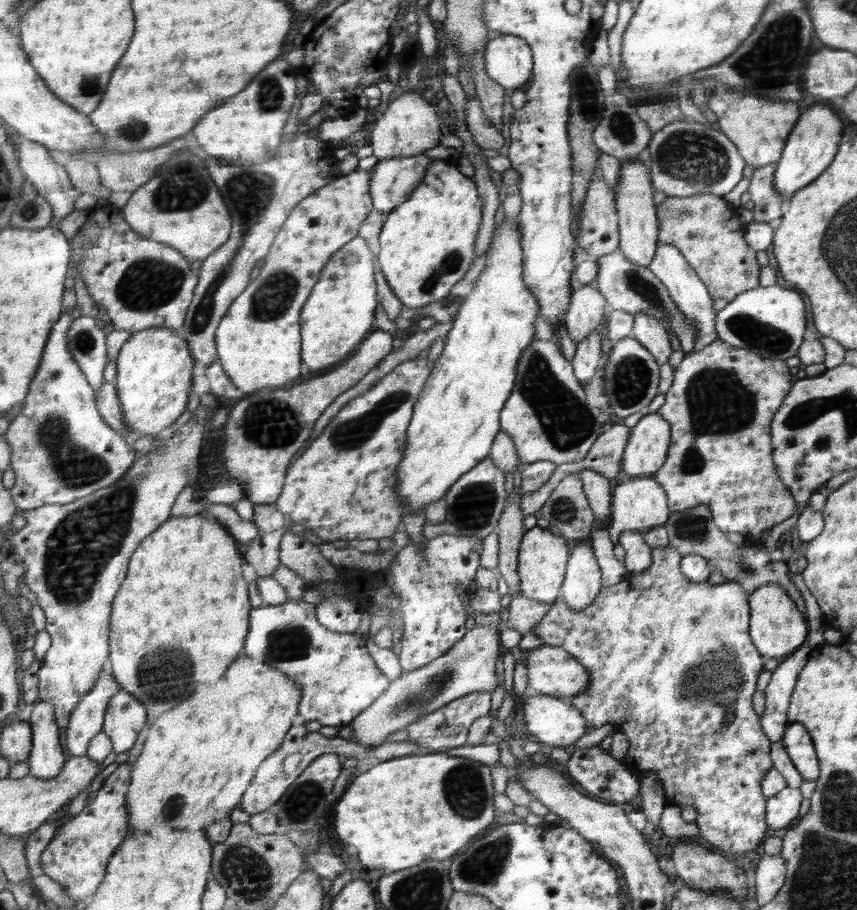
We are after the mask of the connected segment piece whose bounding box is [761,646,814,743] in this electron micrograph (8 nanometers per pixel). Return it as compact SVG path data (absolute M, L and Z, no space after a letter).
M810 646L795 650L794 654L786 657L772 672L771 679L764 690L765 709L762 718L762 731L770 742L780 742L789 725L787 710L799 672L808 662L814 651Z

